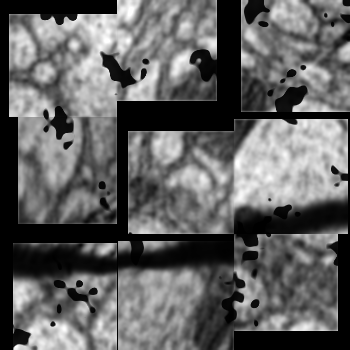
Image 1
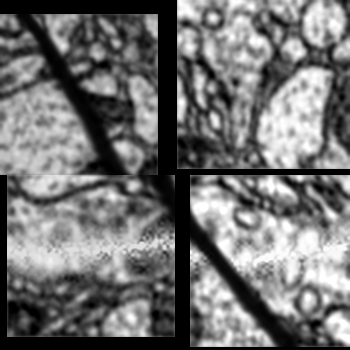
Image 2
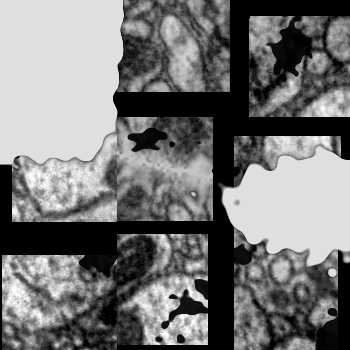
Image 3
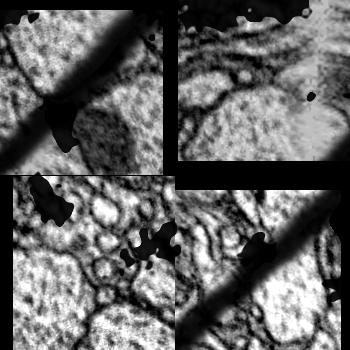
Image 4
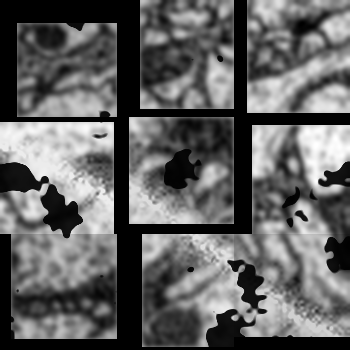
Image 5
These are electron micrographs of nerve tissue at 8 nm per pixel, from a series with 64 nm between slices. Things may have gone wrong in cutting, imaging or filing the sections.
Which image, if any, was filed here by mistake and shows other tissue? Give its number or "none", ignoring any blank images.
none

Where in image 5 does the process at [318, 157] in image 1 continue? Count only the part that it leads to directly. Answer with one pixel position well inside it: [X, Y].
[58, 137]

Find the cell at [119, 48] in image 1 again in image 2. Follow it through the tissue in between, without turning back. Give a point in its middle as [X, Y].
[187, 40]

